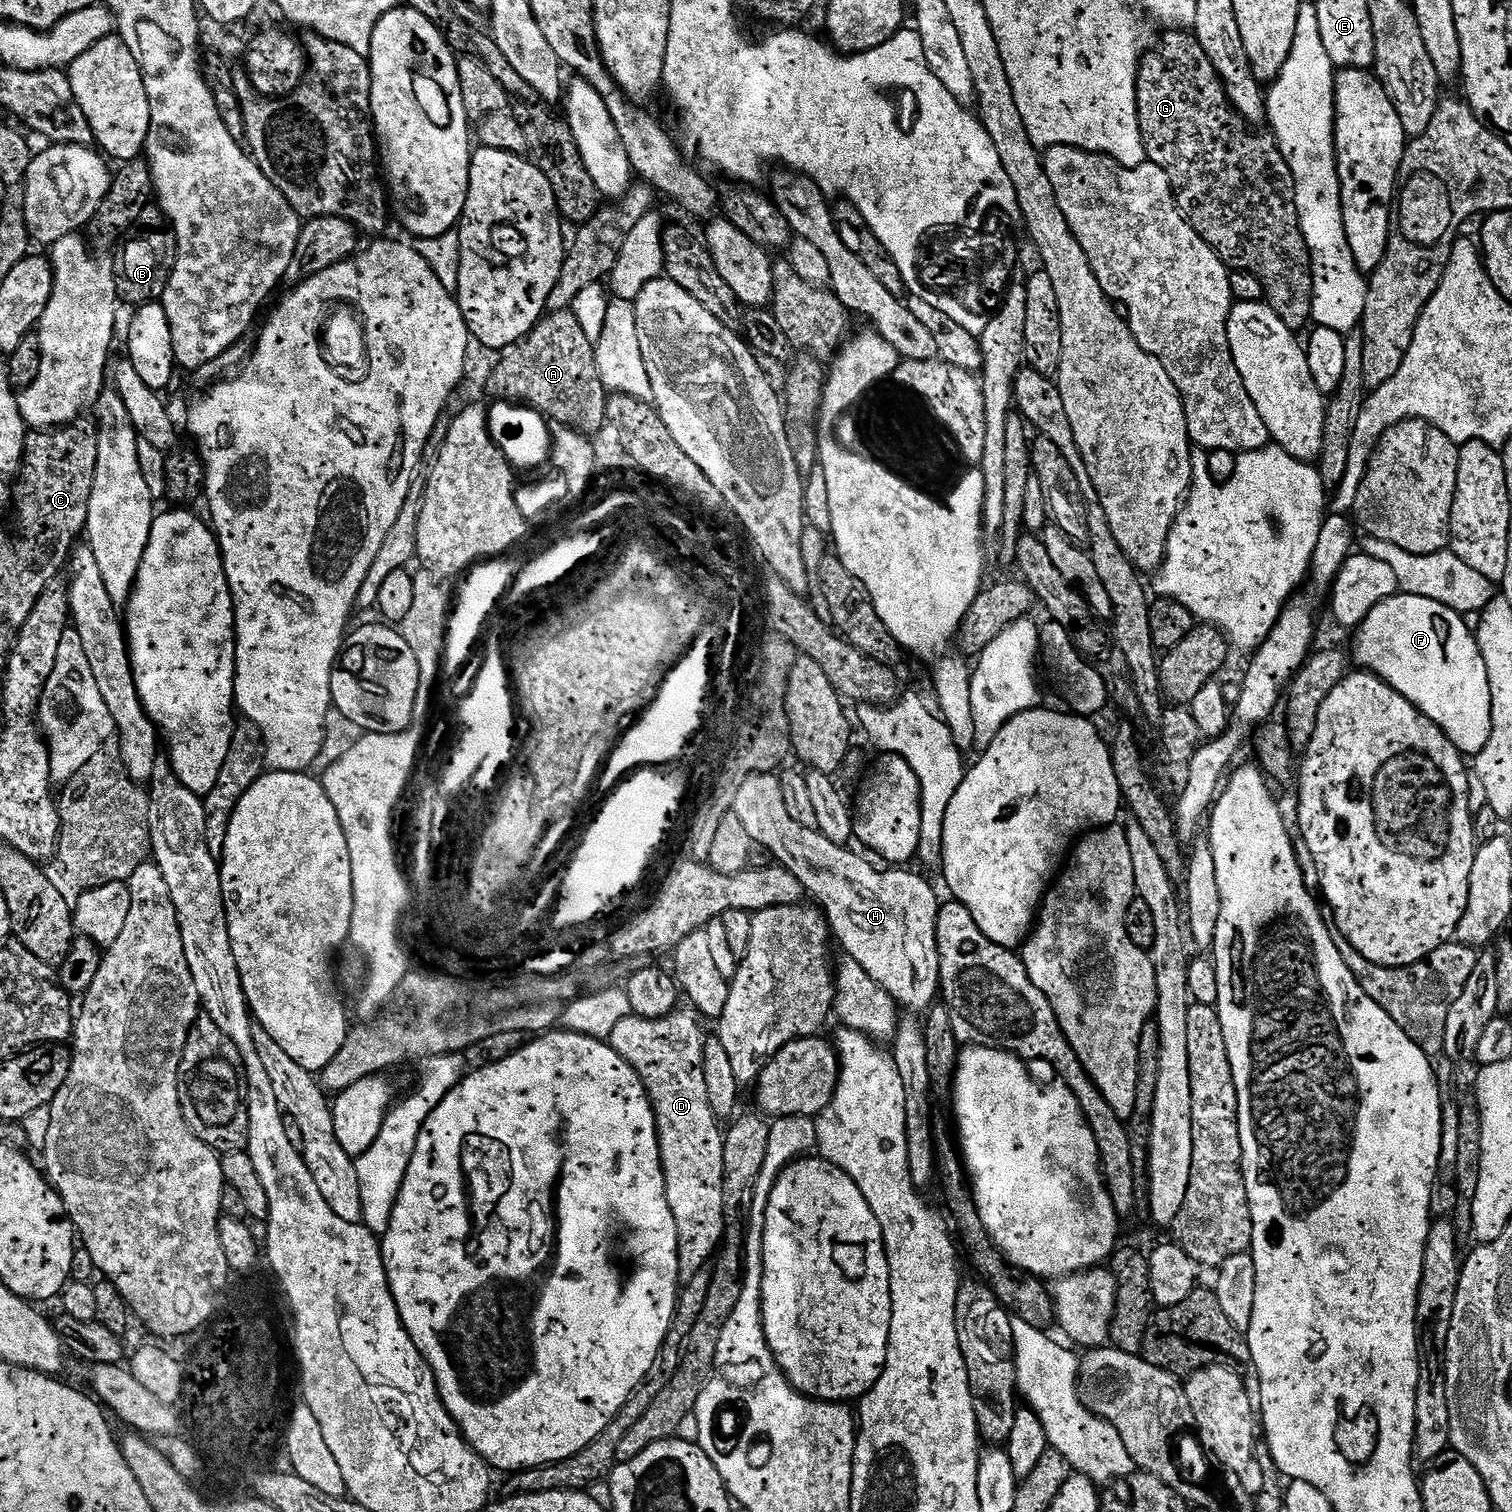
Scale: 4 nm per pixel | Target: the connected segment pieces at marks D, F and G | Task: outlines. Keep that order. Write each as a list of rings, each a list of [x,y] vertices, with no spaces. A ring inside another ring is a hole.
[[[684,1006],[684,1009],[681,1007],[679,1010],[671,1012],[669,1016],[654,1018],[653,1020],[633,1015],[622,1018],[622,1022],[618,1022],[614,1034],[610,1034],[607,1038],[607,1043],[612,1045],[612,1049],[638,1074],[638,1078],[644,1084],[644,1089],[650,1098],[652,1109],[656,1115],[656,1133],[660,1143],[660,1161],[662,1162],[664,1181],[666,1182],[666,1198],[670,1202],[670,1210],[674,1214],[674,1222],[678,1230],[679,1275],[684,1278],[703,1272],[709,1267],[710,1261],[713,1259],[714,1253],[719,1249],[724,1235],[724,1215],[722,1214],[722,1178],[724,1177],[722,1174],[722,1146],[724,1145],[724,1132],[722,1131],[721,1121],[710,1110],[710,1098],[706,1098],[706,1074],[704,1073],[704,1041],[706,1033],[704,1033],[704,1028],[700,1023],[702,1023],[701,1017],[691,1007]]]
[[[1397,594],[1388,600],[1382,601],[1378,606],[1374,606],[1374,610],[1370,610],[1370,614],[1360,623],[1360,627],[1355,629],[1356,636],[1356,660],[1361,669],[1372,673],[1380,680],[1384,680],[1394,690],[1398,690],[1398,694],[1402,694],[1402,698],[1407,700],[1419,710],[1426,718],[1430,718],[1430,722],[1434,722],[1441,730],[1450,738],[1450,742],[1468,758],[1475,758],[1486,746],[1486,742],[1492,733],[1492,699],[1490,698],[1490,678],[1486,674],[1486,662],[1480,653],[1480,647],[1476,641],[1473,629],[1468,628],[1468,624],[1461,613],[1455,612],[1452,608],[1447,608],[1442,602],[1434,602],[1430,598],[1422,598],[1421,596],[1410,596],[1407,594]]]
[[[1168,30],[1163,35],[1164,37],[1149,52],[1147,49],[1141,55],[1140,69],[1136,71],[1136,121],[1144,139],[1144,155],[1151,163],[1162,166],[1166,178],[1170,178],[1170,186],[1172,193],[1176,196],[1176,205],[1180,207],[1180,213],[1186,217],[1188,225],[1220,255],[1220,261],[1229,270],[1252,272],[1254,278],[1258,278],[1258,282],[1262,282],[1264,300],[1272,307],[1274,314],[1278,314],[1278,318],[1282,322],[1286,322],[1286,326],[1292,332],[1303,333],[1312,324],[1312,259],[1308,253],[1306,238],[1300,229],[1294,174],[1290,170],[1286,158],[1280,153],[1280,148],[1276,145],[1276,137],[1272,135],[1271,131],[1253,130],[1232,109],[1224,84],[1218,78],[1214,66],[1210,66],[1210,58],[1206,58],[1206,50],[1202,50],[1195,35],[1188,30]]]

